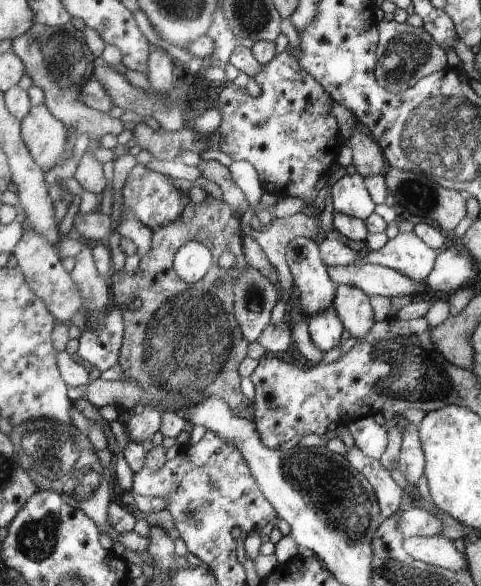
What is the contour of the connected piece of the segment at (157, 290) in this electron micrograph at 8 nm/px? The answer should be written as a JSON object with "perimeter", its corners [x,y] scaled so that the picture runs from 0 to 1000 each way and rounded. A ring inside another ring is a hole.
{"perimeter":[[[430,331],[420,348],[395,345],[374,372],[324,389],[316,396],[316,418],[306,433],[293,439],[289,454],[272,464],[256,459],[241,462],[227,480],[231,519],[256,529],[260,546],[258,584],[249,594],[247,625],[256,642],[291,655],[314,671],[316,681],[306,695],[343,705],[349,695],[401,695],[435,677],[449,676],[470,683],[480,700],[516,718],[528,718],[526,683],[514,681],[497,662],[497,614],[514,608],[514,590],[520,584],[509,580],[505,563],[489,538],[489,505],[482,497],[484,480],[514,456],[505,435],[505,403],[497,391],[499,372],[486,367],[486,358],[468,345],[447,341]],[[405,410],[439,423],[443,449],[432,464],[410,483],[389,485],[378,480],[362,459],[362,437],[366,427],[389,413]],[[464,430],[484,430],[491,445],[480,457],[464,457],[453,444]],[[289,509],[293,522],[287,529],[272,529],[272,515]]]}

